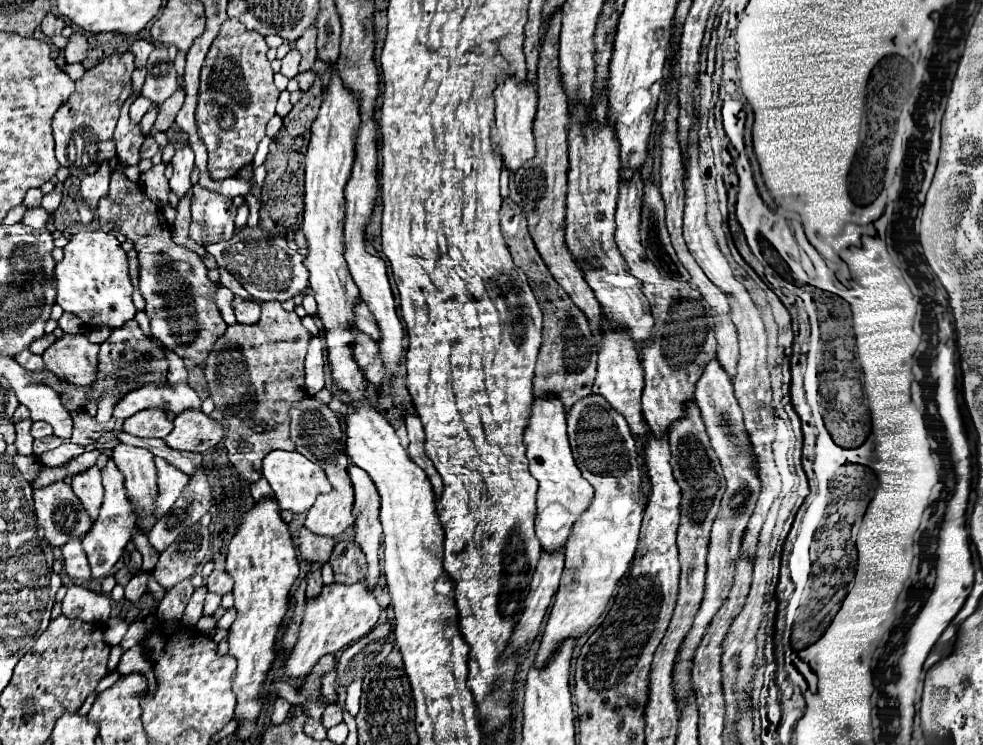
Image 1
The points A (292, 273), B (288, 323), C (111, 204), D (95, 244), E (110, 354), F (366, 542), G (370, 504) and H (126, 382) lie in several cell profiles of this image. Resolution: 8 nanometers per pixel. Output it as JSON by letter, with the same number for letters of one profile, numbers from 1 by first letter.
{"A":1,"B":2,"C":3,"D":4,"E":5,"F":6,"G":6,"H":5}

